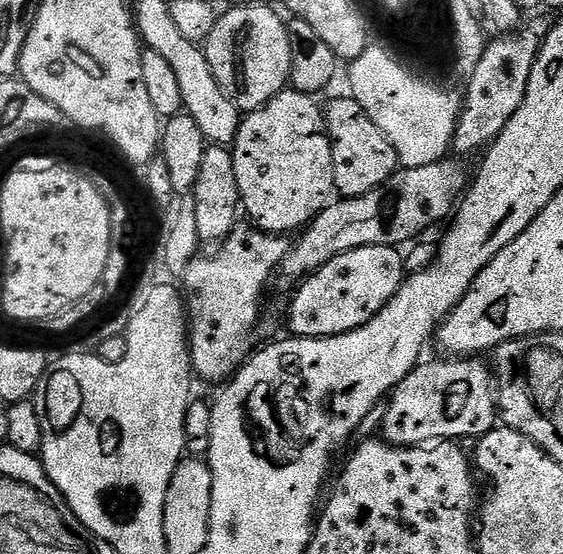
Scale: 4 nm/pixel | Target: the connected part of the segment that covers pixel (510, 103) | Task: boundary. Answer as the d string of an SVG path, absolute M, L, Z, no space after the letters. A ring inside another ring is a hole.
M536 22L529 30L517 29L505 33L487 43L484 55L478 66L467 79L468 91L462 94L460 119L456 121L456 131L452 137L452 150L460 154L472 154L475 150L483 151L492 145L492 141L510 124L510 116L522 108L526 96L526 84L530 72L536 63L540 44L544 41L546 26Z

